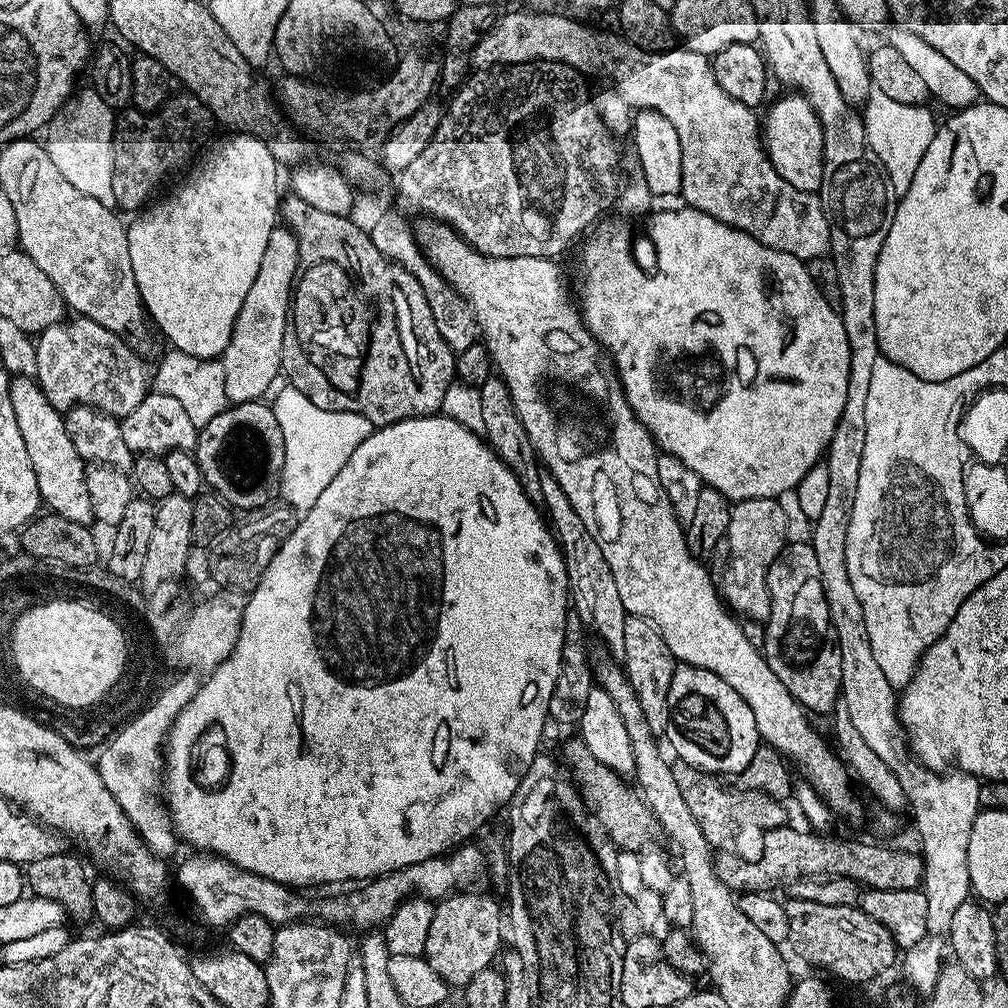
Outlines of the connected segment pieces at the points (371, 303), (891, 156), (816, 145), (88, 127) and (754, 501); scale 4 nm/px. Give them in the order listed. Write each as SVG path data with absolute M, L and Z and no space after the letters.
M293 194L283 197L280 216L294 237L296 259L290 323L284 332L280 359L283 375L288 375L287 383L306 394L314 406L362 414L373 426L439 413L436 398L426 398L422 392L416 392L422 390L416 362L418 344L406 296L418 296L420 302L423 290L418 279L400 264L384 257L371 242L369 233L351 224L349 217L323 213Z
M873 88L868 99L862 105L862 119L868 145L878 154L886 174L890 178L890 186L894 186L897 197L910 190L910 182L914 182L914 170L918 170L918 162L922 162L922 154L934 142L938 120L924 104L907 104L894 102L894 98L882 94L882 90Z
M788 94L768 112L768 121L762 124L762 139L772 165L795 188L811 189L817 183L818 166L824 163L822 126L805 96Z
M85 90L76 100L76 105L72 108L72 117L64 124L64 129L53 138L47 141L46 147L53 160L54 166L58 166L62 178L66 178L66 182L70 182L70 186L74 186L78 190L82 190L82 194L90 194L90 198L98 198L98 202L102 202L102 206L112 208L115 205L114 186L112 185L112 171L114 170L114 150L112 149L112 138L116 134L118 121L114 117L114 109L106 106L106 102L102 102L102 98L96 92Z
M750 498L731 505L726 537L728 569L724 572L722 599L737 617L767 622L770 618L768 571L787 541L787 518L776 498Z

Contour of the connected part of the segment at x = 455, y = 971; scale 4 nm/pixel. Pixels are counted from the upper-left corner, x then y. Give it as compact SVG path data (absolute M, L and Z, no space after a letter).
M460 890L436 904L434 922L426 938L424 959L449 986L463 986L478 970L493 967L500 948L500 904L492 896L479 896L472 890Z

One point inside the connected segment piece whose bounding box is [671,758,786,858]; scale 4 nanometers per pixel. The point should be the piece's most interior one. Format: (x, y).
(732, 819)

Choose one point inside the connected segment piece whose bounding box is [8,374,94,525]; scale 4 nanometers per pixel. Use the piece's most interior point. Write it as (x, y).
(59, 468)

